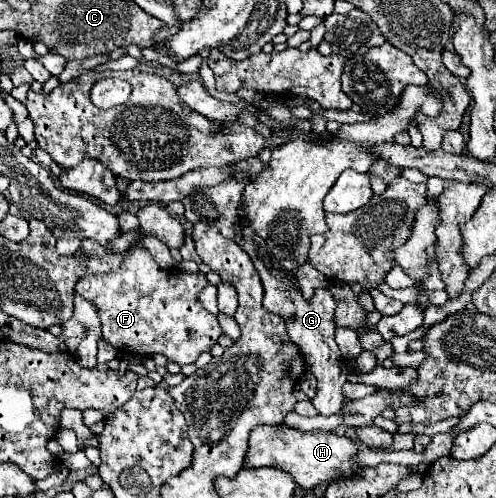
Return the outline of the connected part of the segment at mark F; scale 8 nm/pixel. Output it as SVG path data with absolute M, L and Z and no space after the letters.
M142 236L130 244L122 258L122 266L106 274L84 274L76 282L76 292L90 300L102 320L104 342L124 354L164 354L168 362L194 364L198 354L210 350L222 334L214 314L206 312L196 294L206 286L204 274L186 274L162 270L150 252L142 246Z

